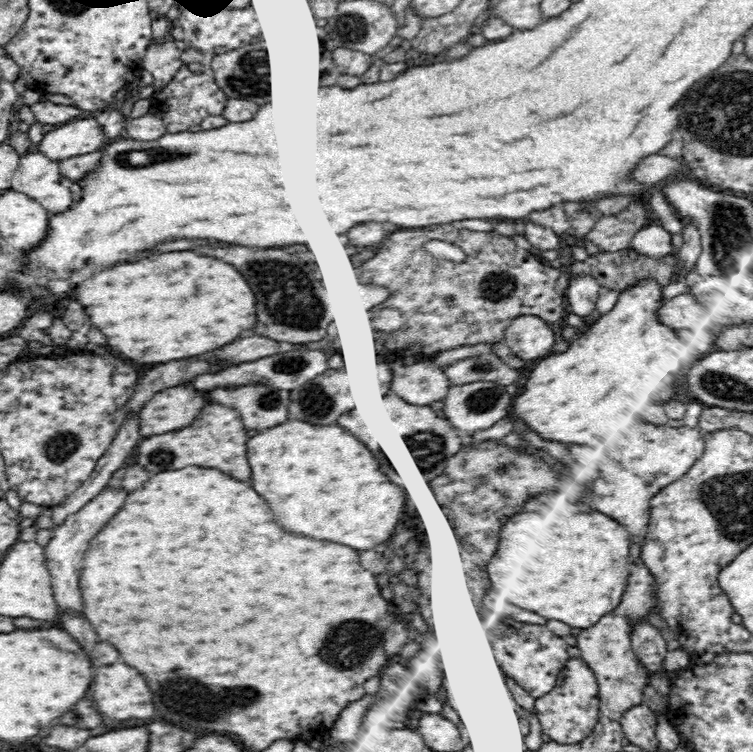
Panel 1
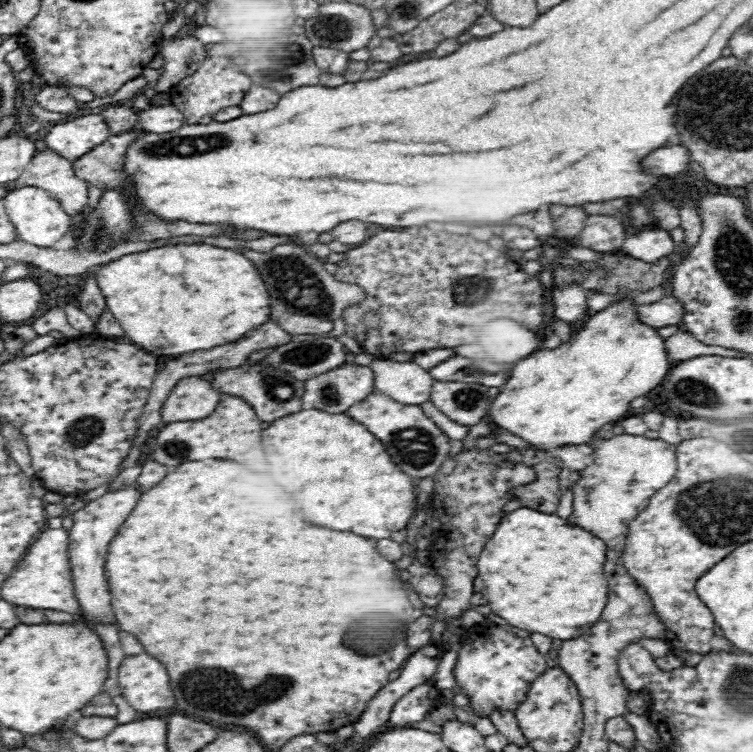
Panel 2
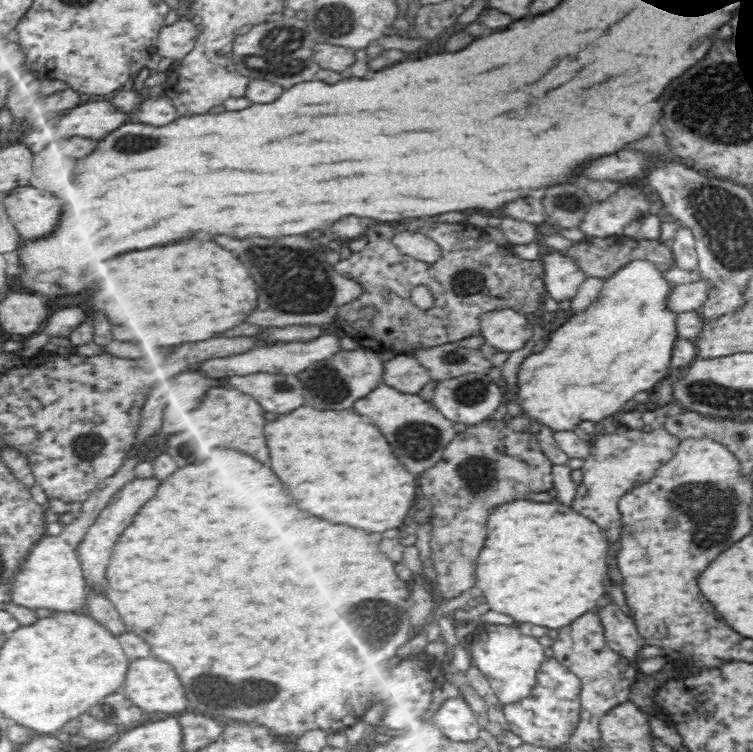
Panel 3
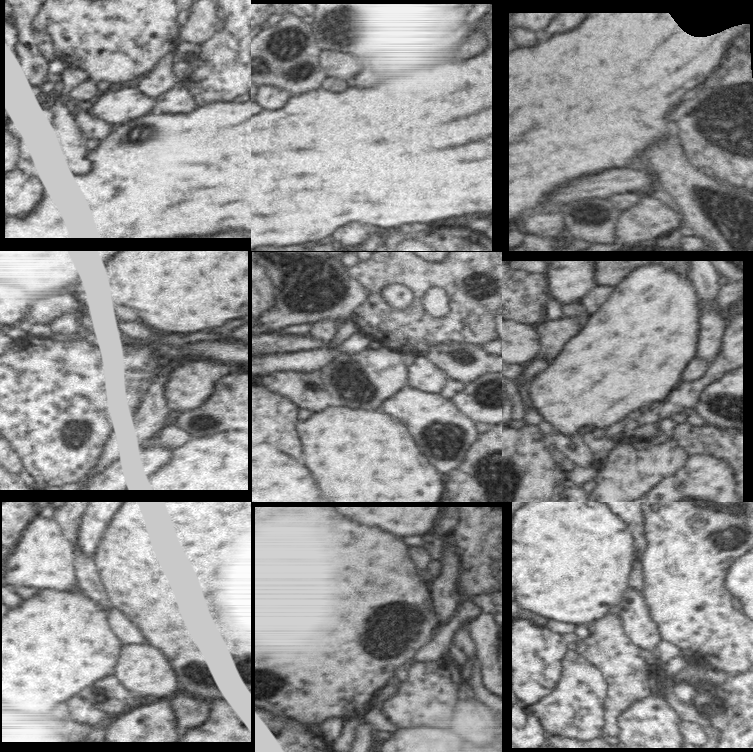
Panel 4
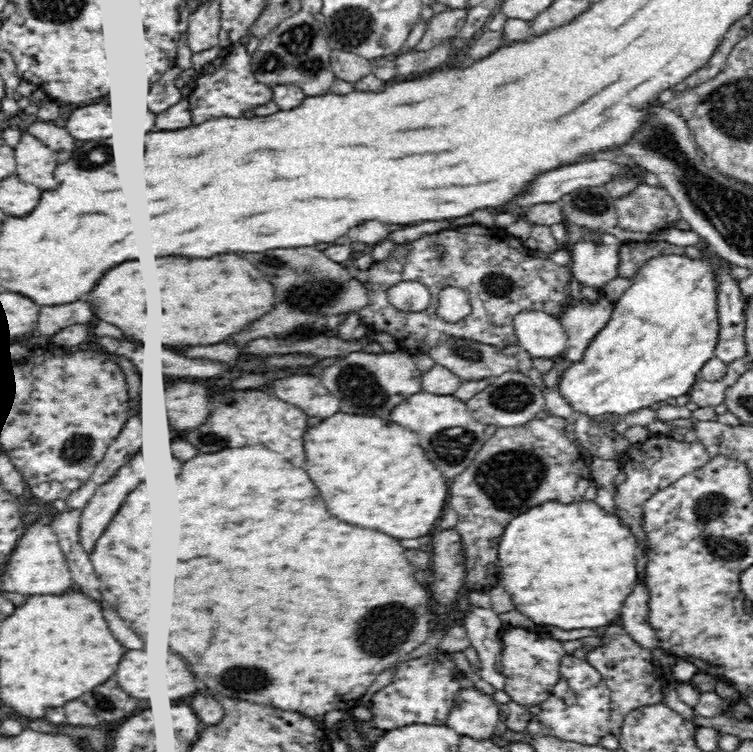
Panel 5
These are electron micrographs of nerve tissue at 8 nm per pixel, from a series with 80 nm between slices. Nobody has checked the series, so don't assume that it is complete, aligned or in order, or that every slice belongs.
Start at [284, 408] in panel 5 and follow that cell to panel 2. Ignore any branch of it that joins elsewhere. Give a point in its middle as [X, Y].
[234, 432]

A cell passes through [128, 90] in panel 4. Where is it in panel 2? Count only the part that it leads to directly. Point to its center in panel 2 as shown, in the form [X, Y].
[73, 140]

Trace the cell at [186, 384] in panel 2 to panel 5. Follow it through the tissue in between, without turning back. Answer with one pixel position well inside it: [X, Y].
[185, 405]

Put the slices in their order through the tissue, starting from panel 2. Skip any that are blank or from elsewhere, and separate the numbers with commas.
2, 1, 3, 4, 5

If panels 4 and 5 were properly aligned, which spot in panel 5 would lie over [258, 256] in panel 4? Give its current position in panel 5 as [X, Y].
[257, 260]

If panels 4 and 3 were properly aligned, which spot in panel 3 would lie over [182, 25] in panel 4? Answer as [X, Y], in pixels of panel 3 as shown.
[162, 36]

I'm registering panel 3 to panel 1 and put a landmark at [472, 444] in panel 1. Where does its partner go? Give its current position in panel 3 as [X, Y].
[463, 434]

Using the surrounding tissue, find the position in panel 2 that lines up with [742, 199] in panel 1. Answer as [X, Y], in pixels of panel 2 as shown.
[739, 195]

